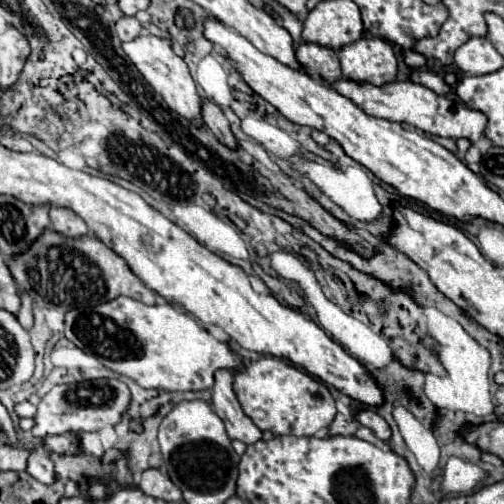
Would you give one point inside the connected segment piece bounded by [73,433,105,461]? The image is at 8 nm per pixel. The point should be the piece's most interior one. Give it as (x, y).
(91, 442)

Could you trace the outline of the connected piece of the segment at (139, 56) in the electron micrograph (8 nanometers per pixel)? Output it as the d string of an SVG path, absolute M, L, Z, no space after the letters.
M143 31L137 39L123 43L123 51L133 61L133 65L139 69L139 73L145 77L145 81L153 87L153 91L157 91L163 97L165 105L171 111L175 111L177 115L181 115L183 119L187 119L195 127L203 127L201 97L197 95L195 81L191 79L191 73L189 73L185 61L173 53L171 43L167 39L159 39L155 35L149 35L147 31Z

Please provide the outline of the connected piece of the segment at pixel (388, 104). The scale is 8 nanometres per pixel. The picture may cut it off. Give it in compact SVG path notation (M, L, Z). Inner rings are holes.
M337 79L329 87L335 89L339 95L351 99L367 115L383 117L383 119L397 121L397 123L407 123L407 125L417 127L431 135L441 135L441 137L451 137L451 139L467 137L473 143L485 135L487 117L483 113L473 111L473 109L465 107L463 103L455 103L447 97L441 97L435 91L431 91L423 85L417 85L413 81L391 81L391 83L377 87L371 83L359 83L359 81L351 81L351 79Z

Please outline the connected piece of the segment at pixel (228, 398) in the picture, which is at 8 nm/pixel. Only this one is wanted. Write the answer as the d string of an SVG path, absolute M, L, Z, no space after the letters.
M217 371L215 385L213 385L213 411L223 419L225 431L231 439L243 443L255 443L263 437L261 429L243 413L237 395L233 391L233 373L231 371Z

